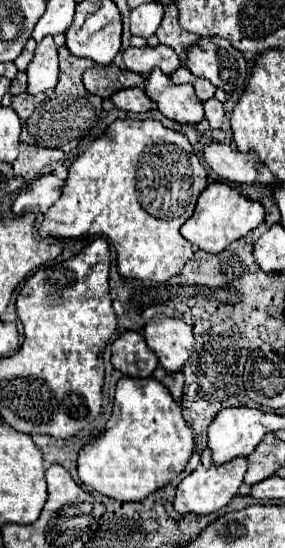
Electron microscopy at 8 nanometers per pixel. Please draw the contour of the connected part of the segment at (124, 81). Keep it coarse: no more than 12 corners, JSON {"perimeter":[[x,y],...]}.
{"perimeter":[[115,64],[93,66],[83,84],[93,96],[141,86],[145,76]]}

